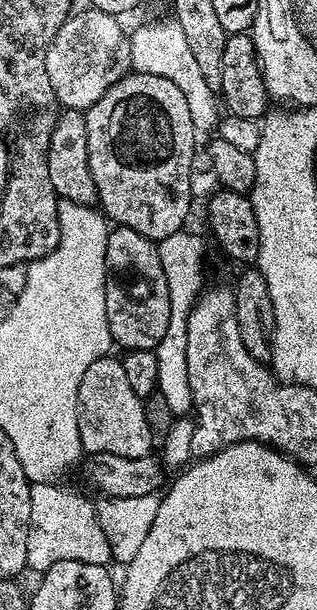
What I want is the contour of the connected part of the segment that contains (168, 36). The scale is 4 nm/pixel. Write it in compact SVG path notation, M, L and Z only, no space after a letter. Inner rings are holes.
M174 21L153 23L149 27L139 27L129 35L131 41L131 71L141 75L165 77L165 81L173 81L177 89L189 105L189 117L193 117L196 132L214 132L221 118L221 103L217 93L209 89L209 84L201 74L197 61L193 57L181 25Z

